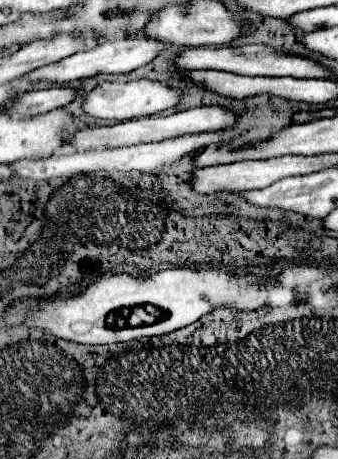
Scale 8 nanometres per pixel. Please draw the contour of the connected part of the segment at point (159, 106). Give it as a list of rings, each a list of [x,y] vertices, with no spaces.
[[[133,80],[133,82],[99,82],[83,100],[81,110],[99,120],[131,120],[141,116],[153,116],[161,110],[173,108],[181,100],[181,92],[167,88],[161,82],[153,80]]]

